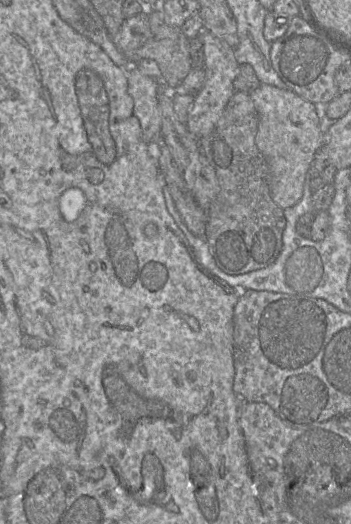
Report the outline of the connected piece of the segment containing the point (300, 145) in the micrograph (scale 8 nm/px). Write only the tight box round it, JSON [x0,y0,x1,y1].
[250,83,326,208]

